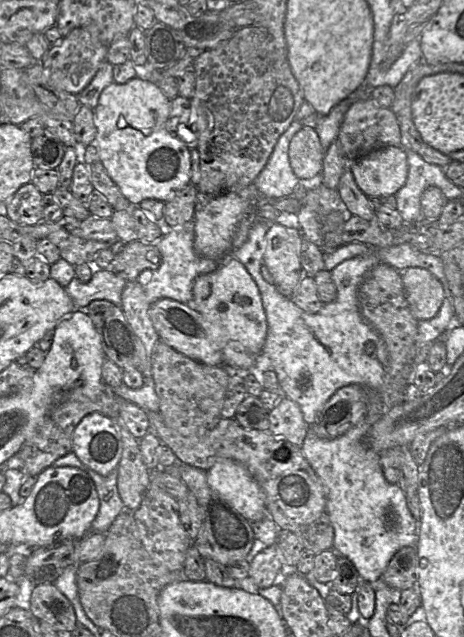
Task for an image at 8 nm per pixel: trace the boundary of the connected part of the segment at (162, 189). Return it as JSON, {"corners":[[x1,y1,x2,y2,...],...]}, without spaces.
{"corners":[[140,72,138,77,130,79,124,84,111,83,105,87,99,97,97,106,94,109,94,125,96,127,96,136,92,141,92,145,96,148,98,156,112,181,117,185,123,196,135,206,146,199,155,199,166,203,173,199,178,192,190,183,191,178,191,155,190,149,176,136,172,134,167,128,166,123,170,114,170,100,162,93,159,87,152,81,148,80,146,76]]}

